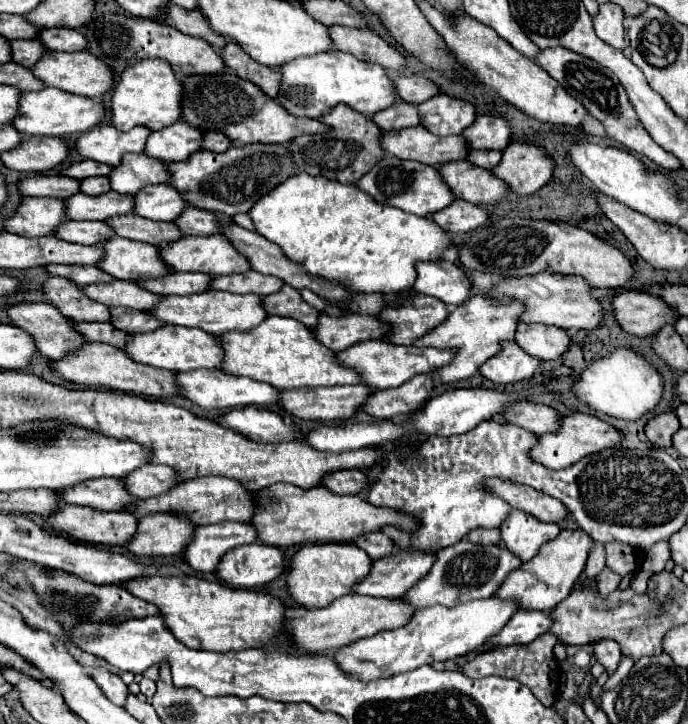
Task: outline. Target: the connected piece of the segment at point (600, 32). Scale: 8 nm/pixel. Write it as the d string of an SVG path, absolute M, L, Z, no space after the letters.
M605 3L599 7L599 15L593 19L597 37L615 49L625 49L625 31L623 31L623 9L615 3Z

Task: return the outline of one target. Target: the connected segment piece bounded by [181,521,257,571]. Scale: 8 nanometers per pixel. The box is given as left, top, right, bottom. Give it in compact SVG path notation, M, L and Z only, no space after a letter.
M225 521L221 525L197 527L193 539L181 553L181 559L195 571L213 571L229 549L257 541L255 529L249 523Z

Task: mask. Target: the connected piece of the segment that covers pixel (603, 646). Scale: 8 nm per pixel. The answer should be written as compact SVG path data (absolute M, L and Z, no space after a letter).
M599 641L593 645L597 661L605 667L607 675L613 675L621 663L621 649L615 641Z

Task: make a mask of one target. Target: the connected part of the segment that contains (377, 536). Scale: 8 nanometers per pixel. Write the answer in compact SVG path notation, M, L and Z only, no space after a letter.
M373 531L373 533L365 533L361 537L357 537L353 541L359 549L363 549L371 559L377 559L377 557L385 557L385 553L391 553L393 551L393 541L381 533L381 531Z

